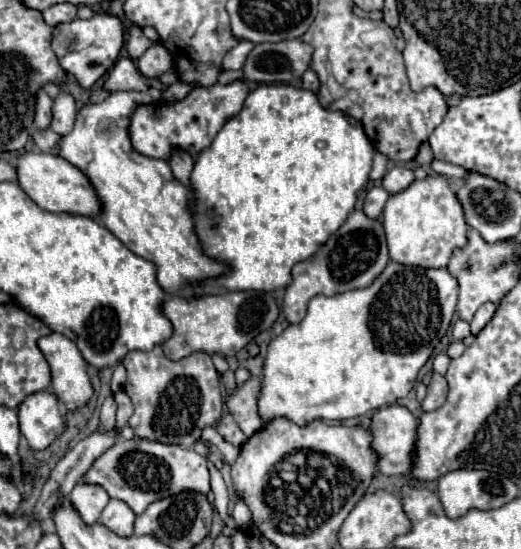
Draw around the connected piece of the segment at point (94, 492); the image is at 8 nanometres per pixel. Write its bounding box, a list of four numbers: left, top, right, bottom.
[68,482,110,524]

